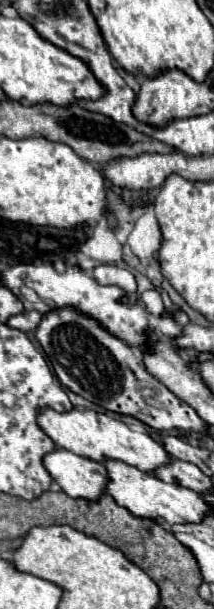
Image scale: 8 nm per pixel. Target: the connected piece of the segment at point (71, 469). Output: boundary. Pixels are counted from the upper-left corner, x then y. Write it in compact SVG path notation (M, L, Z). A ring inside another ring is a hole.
M55 449L43 457L43 465L53 481L69 497L95 501L107 485L107 473L101 463L75 455L67 449Z

